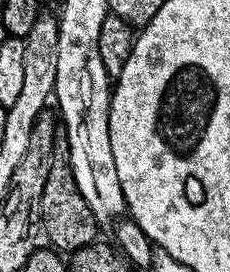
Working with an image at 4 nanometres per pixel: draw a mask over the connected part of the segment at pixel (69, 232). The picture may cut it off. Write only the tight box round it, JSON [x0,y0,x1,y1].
[41,128,101,252]

